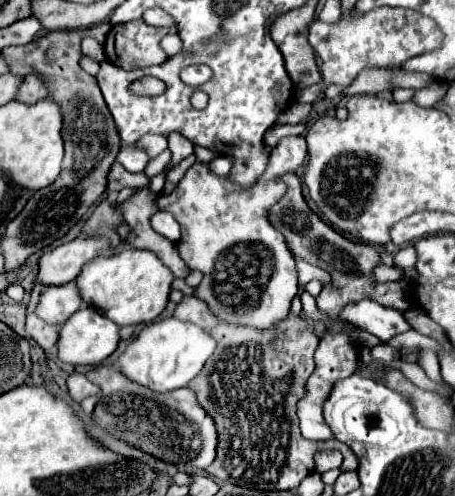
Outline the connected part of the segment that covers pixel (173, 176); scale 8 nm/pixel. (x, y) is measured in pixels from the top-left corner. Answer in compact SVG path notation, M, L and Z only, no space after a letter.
M190 155L190 157L186 157L184 161L180 161L178 165L174 165L170 171L168 171L168 175L166 175L166 183L164 183L164 189L160 191L162 195L168 195L168 193L172 193L172 189L176 187L176 183L180 181L180 177L182 177L182 173L190 167L190 165L194 165L194 155Z

